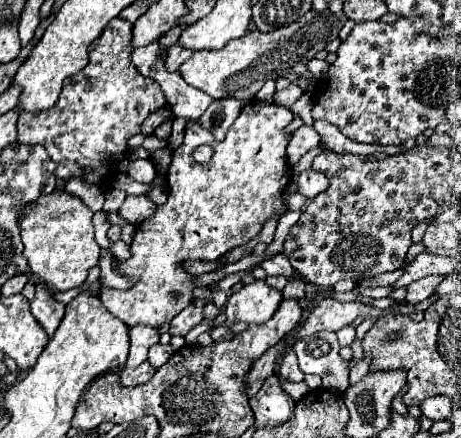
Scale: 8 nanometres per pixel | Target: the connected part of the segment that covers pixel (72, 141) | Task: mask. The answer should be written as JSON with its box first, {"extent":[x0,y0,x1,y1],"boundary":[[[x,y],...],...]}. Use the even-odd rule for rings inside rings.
{"extent":[18,18,164,188],"boundary":[[[112,18],[106,30],[96,38],[90,48],[88,48],[88,66],[70,78],[66,78],[60,98],[54,108],[42,112],[42,114],[20,114],[18,118],[18,142],[20,144],[40,144],[46,148],[50,158],[56,162],[56,178],[62,178],[68,182],[70,178],[82,178],[86,184],[98,186],[98,188],[110,188],[114,182],[116,174],[110,174],[120,156],[128,152],[128,140],[130,136],[140,132],[140,126],[144,118],[162,108],[164,94],[152,78],[146,78],[134,70],[134,64],[130,62],[130,30],[132,24],[126,22],[124,18]]]}

